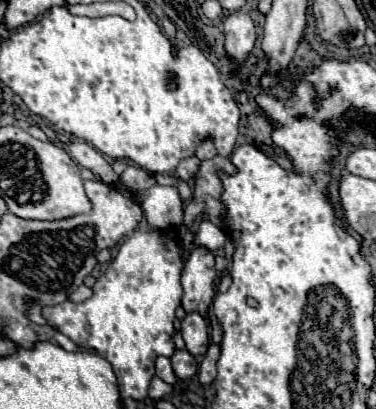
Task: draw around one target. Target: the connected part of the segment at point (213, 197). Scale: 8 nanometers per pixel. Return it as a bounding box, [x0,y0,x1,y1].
[184,156,236,228]

